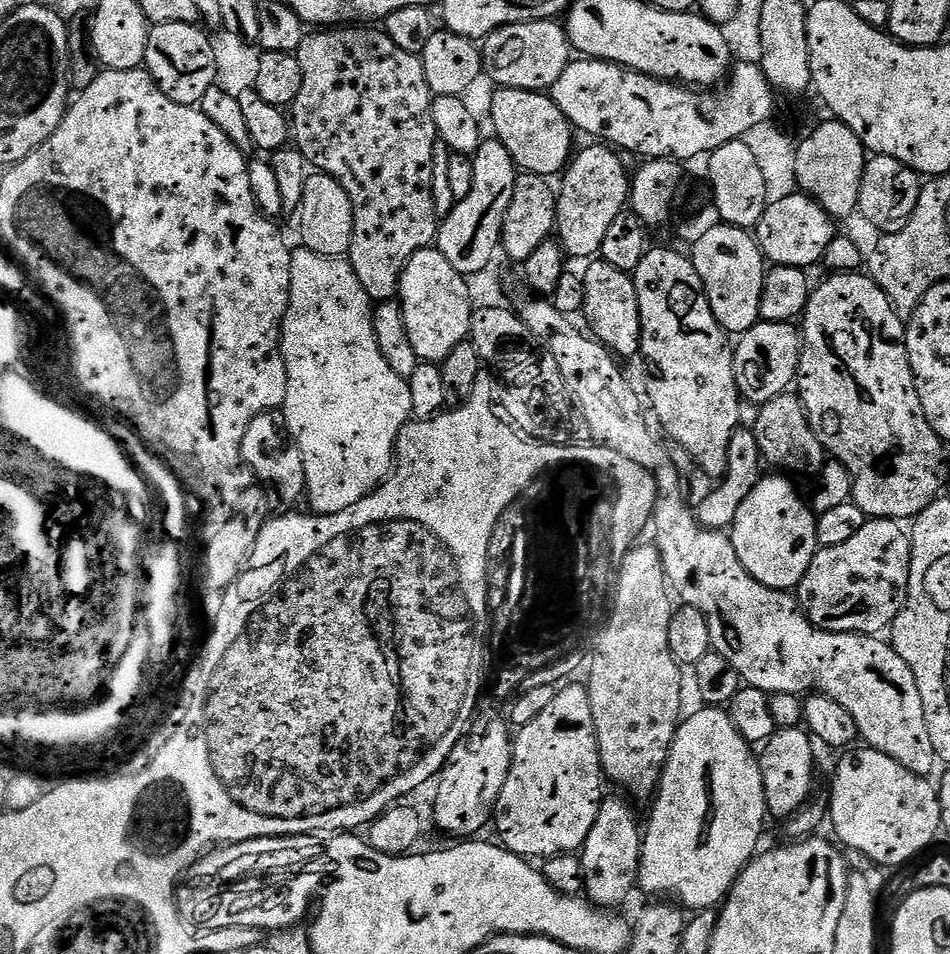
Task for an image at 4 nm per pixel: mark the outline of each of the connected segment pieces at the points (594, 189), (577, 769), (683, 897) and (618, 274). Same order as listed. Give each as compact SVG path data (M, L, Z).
M603 143L589 144L592 144L589 148L571 157L562 176L564 181L558 184L555 231L569 257L595 257L601 251L610 224L622 215L630 200L630 172L624 169L623 162L619 160L621 157Z
M564 690L557 691L554 702L550 702L550 706L546 706L546 710L542 710L542 714L538 714L538 718L534 718L534 722L530 722L526 727L519 729L515 733L512 742L512 765L510 766L510 774L506 778L506 786L502 786L502 794L496 803L494 813L494 828L496 824L496 832L499 843L508 851L516 856L525 858L533 858L532 856L540 856L539 858L551 858L553 856L563 856L565 854L575 853L584 847L586 838L590 834L590 826L592 820L598 818L598 810L596 806L596 763L600 761L600 747L596 741L596 727L594 726L594 714L590 706L590 698L587 691L580 690L577 696L571 696Z
M704 706L699 710L701 712L694 713L689 720L688 717L681 719L680 726L676 729L676 736L672 739L672 745L668 751L668 760L664 763L660 774L660 783L654 793L656 805L653 806L652 813L648 816L648 824L646 820L642 828L640 879L638 881L639 891L649 892L652 898L671 898L683 905L685 909L692 908L691 910L715 909L717 906L723 905L728 891L732 889L744 867L751 862L753 856L757 855L758 849L761 847L761 845L759 846L760 835L764 832L764 818L766 819L769 815L757 753L753 751L748 741L742 738L742 734L738 734L734 722L723 707Z
M596 258L584 272L582 287L584 307L582 316L588 319L591 335L609 352L617 357L636 356L640 350L640 307L636 293L636 281L629 273L623 272L607 261Z

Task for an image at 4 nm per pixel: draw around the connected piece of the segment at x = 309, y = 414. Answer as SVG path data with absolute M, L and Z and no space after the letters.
M301 247L299 251L292 252L288 312L284 316L284 327L280 329L280 353L284 356L284 365L288 371L286 398L282 405L282 419L288 429L289 437L296 444L302 458L306 504L312 507L309 509L315 515L329 516L354 506L369 492L376 491L385 477L391 473L394 467L394 453L396 452L396 442L400 438L400 431L403 430L405 424L413 419L412 385L405 377L394 374L394 370L390 370L390 362L386 362L386 358L378 346L372 326L374 301L366 294L366 290L362 290L362 282L358 282L358 274L354 274L352 265L348 263L347 259L339 256L314 254L306 247Z

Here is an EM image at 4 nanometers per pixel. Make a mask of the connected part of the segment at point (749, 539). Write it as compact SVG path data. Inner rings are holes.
M784 474L765 475L754 486L750 498L742 502L734 518L730 535L732 545L742 566L762 586L781 590L795 589L802 582L810 562L814 562L816 543L816 518L809 501L800 497L800 492Z

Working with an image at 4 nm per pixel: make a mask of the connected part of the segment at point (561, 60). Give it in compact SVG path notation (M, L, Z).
M531 20L525 24L511 24L491 32L482 41L482 72L501 88L517 88L547 93L562 78L566 66L573 59L574 49L568 42L563 23L551 20Z

